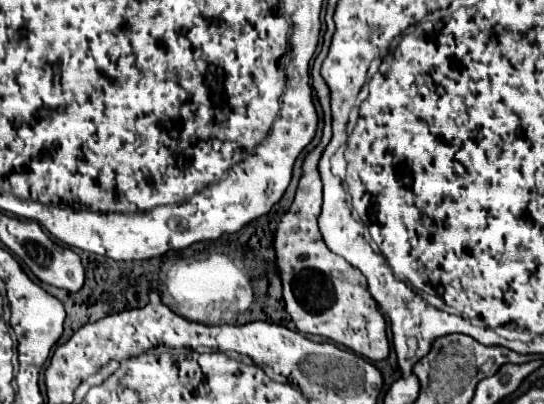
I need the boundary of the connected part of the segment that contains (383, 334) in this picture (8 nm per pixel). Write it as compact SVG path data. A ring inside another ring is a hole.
M325 94L325 102L321 102L321 106L325 110L325 128L321 142L317 144L317 148L313 148L313 152L307 154L295 200L275 230L277 268L283 276L285 310L291 314L299 332L325 336L335 344L341 344L377 362L389 356L385 316L379 304L375 304L373 296L367 292L367 284L363 284L361 272L351 268L347 260L339 258L325 246L317 226L323 184L317 166L325 146L331 140L331 94Z

